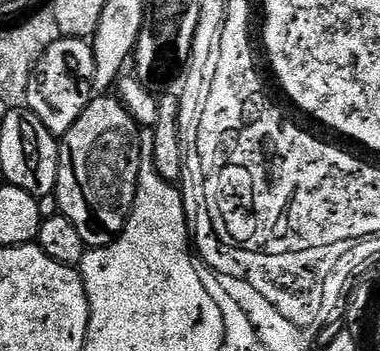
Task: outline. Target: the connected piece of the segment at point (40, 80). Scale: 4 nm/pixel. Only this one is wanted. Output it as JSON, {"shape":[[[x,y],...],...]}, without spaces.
{"shape":[[[88,39],[56,40],[45,51],[43,58],[39,58],[27,90],[27,107],[37,115],[39,122],[43,122],[43,126],[47,126],[52,136],[63,138],[67,130],[75,126],[75,118],[83,114],[83,110],[94,95],[93,75],[96,72],[93,46]]]}

